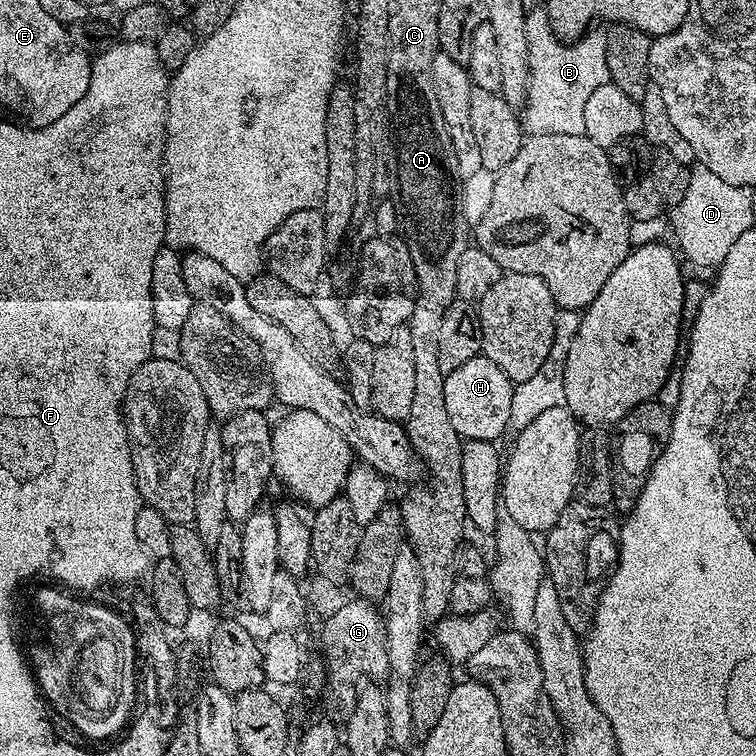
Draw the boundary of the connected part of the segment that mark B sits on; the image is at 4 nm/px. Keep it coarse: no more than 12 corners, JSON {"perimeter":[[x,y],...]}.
{"perimeter":[[525,15],[532,134],[584,134],[609,83],[606,31],[565,42]]}

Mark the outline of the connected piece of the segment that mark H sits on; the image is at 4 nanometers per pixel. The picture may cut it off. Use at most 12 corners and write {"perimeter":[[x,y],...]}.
{"perimeter":[[490,358],[444,377],[461,441],[509,431],[513,383]]}

